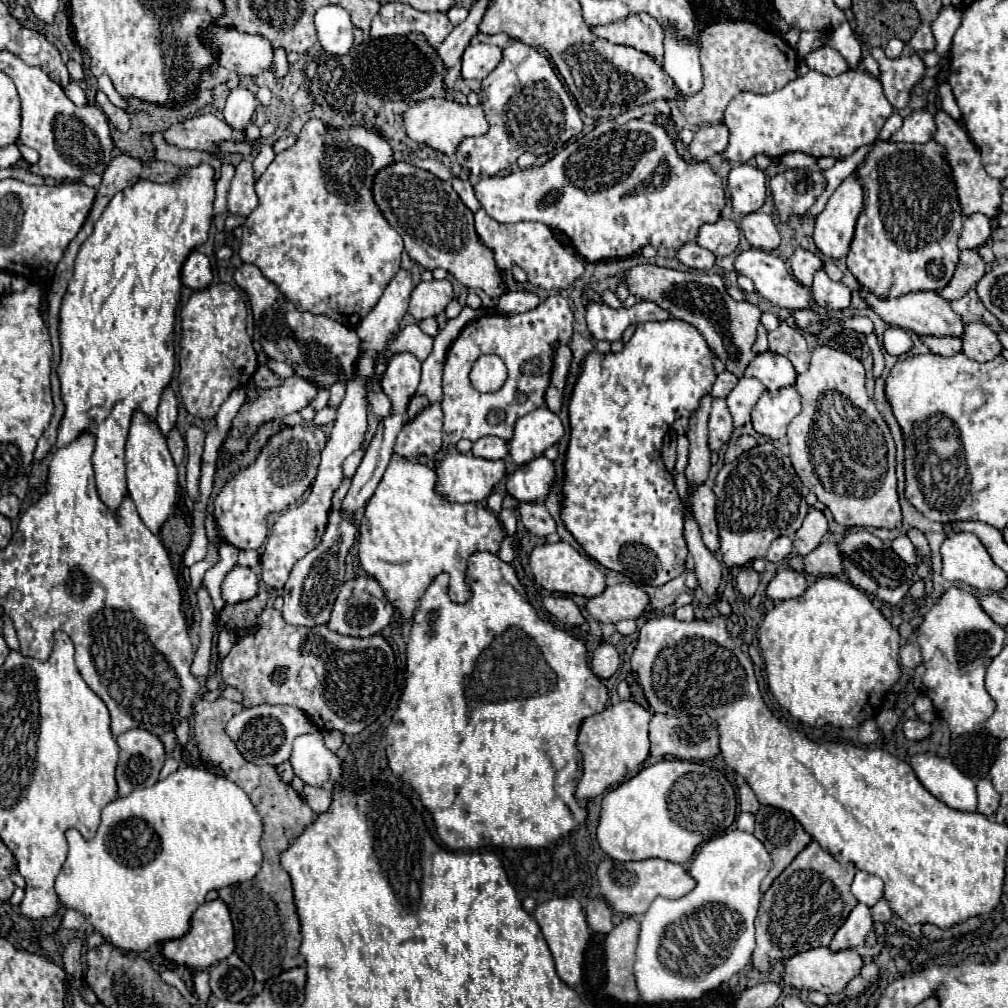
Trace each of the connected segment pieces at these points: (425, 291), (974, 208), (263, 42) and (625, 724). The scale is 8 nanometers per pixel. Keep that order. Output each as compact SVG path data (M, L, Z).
M449 279L443 281L421 281L409 301L409 313L417 319L423 321L427 317L437 317L439 313L445 311L447 303L453 299L453 287Z
M939 111L935 115L935 123L937 123L937 131L935 131L933 141L945 149L945 159L953 171L953 181L957 187L957 197L959 197L959 205L961 205L963 215L983 213L987 217L995 217L999 213L1001 195L1003 195L1001 179L993 179L987 175L987 171L981 165L981 157L979 157L977 147L973 145L969 135L959 127L959 123L955 119L951 119L945 111Z
M207 25L199 29L201 43L217 55L217 63L239 75L253 75L267 71L273 59L271 43L261 35L239 33L233 27Z
M627 699L583 721L579 731L579 751L583 753L583 777L577 785L577 799L597 797L613 785L621 783L625 777L631 777L639 771L643 761L649 757L647 727L651 717L653 711Z

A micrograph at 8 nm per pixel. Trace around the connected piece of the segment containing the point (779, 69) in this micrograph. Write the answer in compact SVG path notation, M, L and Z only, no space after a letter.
M743 21L715 23L701 32L699 46L703 87L699 93L691 97L681 93L681 113L693 125L721 123L723 111L729 99L737 95L737 91L749 89L757 93L773 93L797 77L795 51L780 35L763 31L753 23Z

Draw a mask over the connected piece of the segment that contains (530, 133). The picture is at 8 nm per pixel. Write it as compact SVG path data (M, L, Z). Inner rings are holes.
M511 39L503 49L503 59L483 79L479 97L491 129L481 137L465 137L457 147L457 163L473 177L491 177L511 169L517 157L525 151L535 155L559 151L583 129L579 111L571 103L549 59L519 39Z

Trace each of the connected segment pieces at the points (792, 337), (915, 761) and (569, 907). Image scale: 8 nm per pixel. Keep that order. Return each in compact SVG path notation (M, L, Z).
M779 321L779 327L768 333L768 349L771 353L785 355L793 363L797 373L807 371L811 351L807 347L803 333L797 327L791 327L785 321Z
M923 753L913 755L909 763L923 787L941 803L957 811L977 809L975 783L967 775L961 775L961 771L957 771L957 767L953 767L951 761Z
M567 897L567 899L551 899L545 901L541 905L537 905L537 909L533 911L535 921L539 923L543 937L553 953L555 959L555 967L557 967L557 975L569 985L577 985L581 981L583 975L583 953L585 953L585 945L589 941L587 937L587 921L585 921L585 913L579 905L577 899Z

